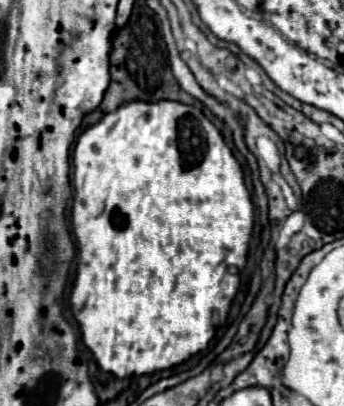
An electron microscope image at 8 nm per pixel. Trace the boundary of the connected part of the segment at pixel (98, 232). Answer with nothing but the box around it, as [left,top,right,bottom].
[70,101,254,379]

